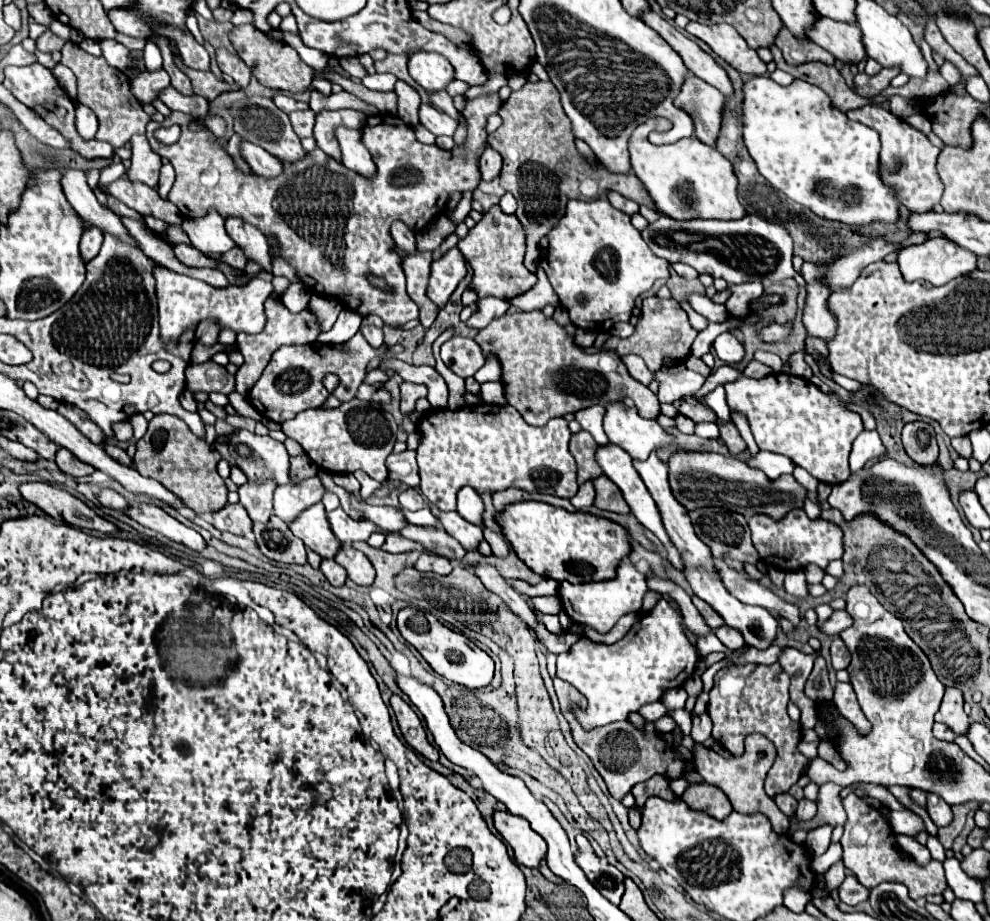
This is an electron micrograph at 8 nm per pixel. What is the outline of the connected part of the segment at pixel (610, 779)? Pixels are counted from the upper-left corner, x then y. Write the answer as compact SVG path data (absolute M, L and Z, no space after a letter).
M560 678L554 680L554 688L556 688L556 696L560 702L562 714L570 724L576 746L592 760L594 768L604 778L612 798L622 800L632 790L632 786L652 778L654 774L664 774L664 778L668 778L668 780L678 780L684 776L684 770L686 770L684 758L676 750L672 752L672 748L666 744L664 736L654 728L652 722L648 722L644 728L636 728L628 720L624 720L624 722L614 722L610 726L602 726L602 728L594 728L594 730L586 732L576 722L574 714L568 710L568 704L572 704L572 702L584 708L586 698L582 698L582 694L578 694L578 690L574 690L568 682L562 682Z

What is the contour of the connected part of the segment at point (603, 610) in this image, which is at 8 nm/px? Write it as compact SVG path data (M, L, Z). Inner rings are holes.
M620 560L616 568L614 580L606 582L588 582L588 584L570 584L562 582L558 590L558 598L562 602L564 612L570 616L576 624L588 624L594 626L598 632L610 630L618 618L622 618L628 612L638 612L642 606L642 598L648 592L646 578L640 574L630 560Z

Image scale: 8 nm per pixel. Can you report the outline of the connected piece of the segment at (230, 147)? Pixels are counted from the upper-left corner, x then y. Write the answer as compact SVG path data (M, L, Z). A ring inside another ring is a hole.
M232 136L230 140L228 140L228 144L226 144L226 152L234 158L234 162L244 170L244 172L250 172L250 168L242 162L242 158L238 156L238 146L240 146L240 138L238 136Z

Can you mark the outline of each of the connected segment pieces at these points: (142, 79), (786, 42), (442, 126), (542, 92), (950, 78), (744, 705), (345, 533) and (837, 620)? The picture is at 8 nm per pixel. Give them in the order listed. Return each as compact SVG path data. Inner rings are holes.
M164 68L154 70L154 72L144 70L130 84L132 84L132 94L140 102L152 102L154 98L158 98L160 90L170 86L170 76L168 76L168 72Z
M782 26L782 30L778 32L776 46L782 50L784 60L788 64L804 64L804 62L820 60L820 62L832 66L836 62L836 58L828 50L824 50L822 46L810 42L808 38L804 38L804 40L796 38L786 26Z
M432 104L420 106L420 124L424 124L434 136L454 136L458 122L448 114L436 110Z
M526 82L522 90L512 92L510 98L500 108L502 126L488 136L490 148L494 148L502 160L500 186L514 194L518 200L518 220L526 232L526 266L538 258L540 240L558 224L558 220L566 214L566 204L570 200L582 200L578 190L580 182L592 178L600 182L600 192L606 194L610 190L638 202L650 204L646 194L642 194L642 182L638 182L634 172L628 174L612 174L602 164L594 166L574 146L574 134L570 118L566 116L560 94L552 82Z
M944 62L944 66L940 68L940 74L946 78L946 82L950 84L950 86L956 86L960 80L962 80L962 74L960 74L960 70L952 64L952 62Z
M780 664L727 666L722 670L718 687L714 686L710 690L710 702L708 702L708 714L714 722L712 738L720 746L724 746L732 756L744 754L744 738L752 732L764 734L776 746L778 756L764 784L764 790L770 798L788 792L808 766L808 758L798 750L798 742L802 740L800 732L802 726L794 722L786 712L786 704L790 700L788 688L790 688L790 676L782 670ZM716 690L726 690L726 693L721 691L720 694L716 694Z
M336 508L332 512L326 514L332 534L336 536L338 542L354 542L354 540L368 540L370 534L374 532L382 532L382 534L390 534L386 530L382 530L380 526L372 524L372 522L356 522L352 520L342 508Z
M836 610L832 612L832 616L824 622L824 624L818 624L818 630L826 636L836 636L840 634L846 626L850 626L854 620L850 618L850 614L846 614L846 610Z

